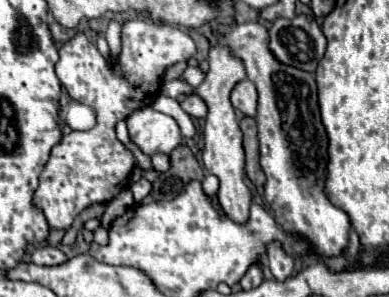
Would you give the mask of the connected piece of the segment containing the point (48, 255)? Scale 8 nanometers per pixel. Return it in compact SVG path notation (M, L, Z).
M49 245L35 249L35 253L33 253L31 259L33 259L35 265L47 265L47 267L49 265L61 265L61 263L67 261L67 257L65 257L63 251L59 251L57 247L49 247Z

